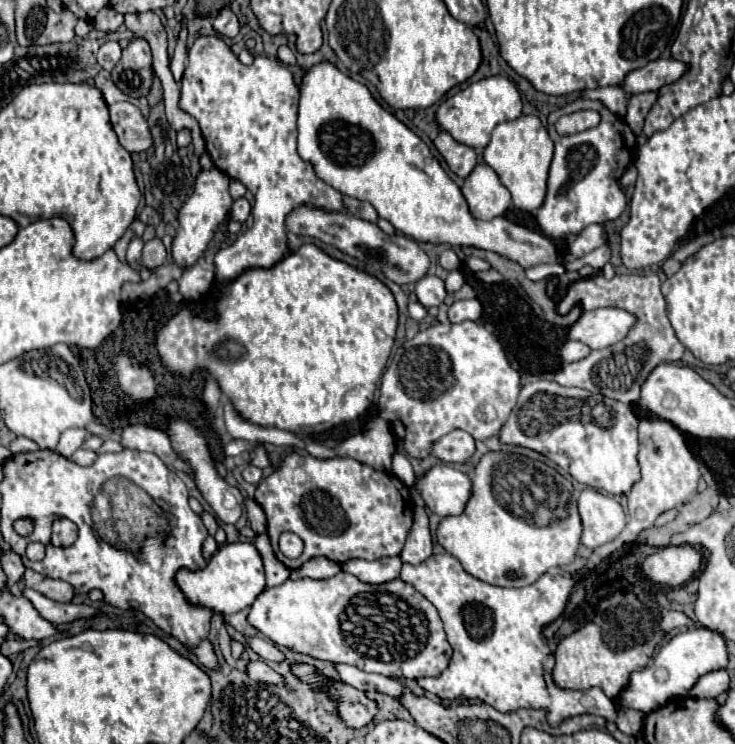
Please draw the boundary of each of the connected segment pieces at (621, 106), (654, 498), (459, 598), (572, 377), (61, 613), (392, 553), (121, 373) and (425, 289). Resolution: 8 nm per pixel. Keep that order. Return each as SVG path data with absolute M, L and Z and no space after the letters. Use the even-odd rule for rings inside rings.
M599 87L591 91L581 91L583 97L587 99L597 99L601 101L611 113L623 117L627 113L627 99L629 95L621 87Z
M643 419L639 423L639 465L641 465L641 481L633 485L627 501L629 501L629 521L625 531L610 543L602 545L593 551L587 561L586 568L591 571L597 567L602 560L610 556L614 551L622 549L634 543L637 535L643 529L653 527L655 519L673 509L685 505L695 493L701 479L700 462L691 453L691 449L685 443L683 433L663 419Z
M449 553L443 555L431 555L427 561L419 563L419 565L403 565L401 569L401 579L405 583L411 583L423 597L427 597L439 611L443 623L445 623L445 633L447 639L453 647L453 657L449 667L439 675L439 677L425 677L425 679L417 679L417 683L441 697L441 699L479 699L491 707L495 707L497 711L517 711L521 707L525 709L543 709L547 715L547 723L551 727L561 725L561 721L575 717L575 715L599 715L605 721L613 723L617 719L617 711L619 705L615 699L609 699L601 689L593 687L589 689L589 693L582 691L571 691L571 689L559 689L553 683L551 671L555 665L553 653L549 649L549 645L543 639L543 627L549 625L551 621L555 621L563 609L565 603L573 591L575 581L567 579L563 575L551 575L545 573L539 577L537 583L521 587L521 589L505 589L505 587L495 587L489 585L485 581L475 579L473 575L469 575L459 559L455 559ZM588 694L592 697L592 703L584 703L587 701Z
M599 275L579 279L571 283L567 295L557 307L559 315L567 315L573 305L581 305L583 311L593 305L613 305L635 315L635 327L627 337L607 349L591 351L585 359L565 365L555 373L555 381L565 387L583 387L587 391L601 393L603 397L621 401L621 403L639 403L641 387L647 381L647 375L661 363L679 361L685 353L685 347L675 337L671 323L665 313L665 297L661 293L661 281L653 275L613 275L613 279Z
M25 589L23 595L33 603L33 607L39 611L41 617L45 617L47 621L51 621L53 625L65 625L73 619L79 617L91 617L97 611L89 605L75 605L75 603L57 603L33 589Z
M291 453L275 473L259 481L255 491L255 501L261 505L261 509L267 515L267 535L271 539L275 555L289 569L297 569L305 561L319 555L335 563L345 563L355 557L369 559L369 561L383 559L383 557L397 557L413 525L413 499L409 489L395 475L375 471L373 467L367 467L349 457L347 459L341 459L341 457L315 459L311 455L301 457L297 453ZM283 531L297 533L303 539L305 551L301 557L289 559L279 551L277 541Z
M117 355L113 361L121 389L135 401L149 401L155 395L153 373L145 367L133 367L127 355Z
M425 275L421 281L417 281L415 285L415 295L419 299L419 303L423 307L437 307L443 303L447 291L445 291L445 285L439 277L435 275Z

